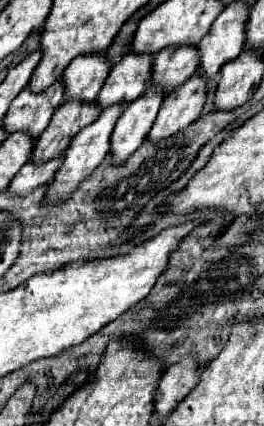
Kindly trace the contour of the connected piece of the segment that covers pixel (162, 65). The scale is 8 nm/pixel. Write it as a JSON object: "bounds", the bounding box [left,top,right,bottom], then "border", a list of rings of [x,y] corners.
{"bounds":[152,45,200,89],"border":[[[170,45],[154,57],[152,85],[174,89],[198,71],[200,53],[196,45]]]}

